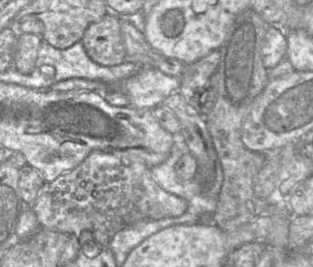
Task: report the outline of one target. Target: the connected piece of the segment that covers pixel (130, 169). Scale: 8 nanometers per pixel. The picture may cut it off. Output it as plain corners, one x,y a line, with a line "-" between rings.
104,151
91,152
73,170
60,175
54,181
45,182
35,200
29,205
41,227
76,236
84,230
116,233
135,222
180,216
187,209
187,201
162,189
145,163

